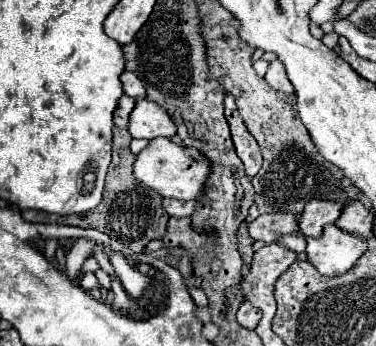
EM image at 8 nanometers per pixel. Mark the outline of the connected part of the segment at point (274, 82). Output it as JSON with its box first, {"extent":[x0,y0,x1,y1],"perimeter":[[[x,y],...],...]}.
{"extent":[265,60,293,94],"perimeter":[[[273,60],[273,62],[269,64],[269,70],[267,70],[267,74],[265,74],[265,82],[267,82],[273,90],[277,90],[277,92],[285,92],[285,94],[291,94],[291,92],[293,92],[293,86],[289,84],[289,78],[287,78],[287,74],[285,74],[285,68],[283,68],[283,64],[281,64],[279,60]]]}

